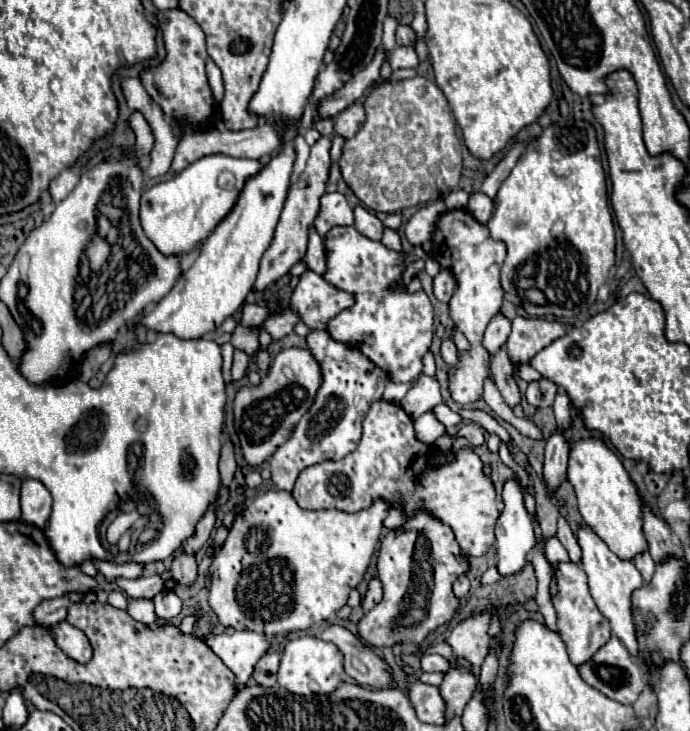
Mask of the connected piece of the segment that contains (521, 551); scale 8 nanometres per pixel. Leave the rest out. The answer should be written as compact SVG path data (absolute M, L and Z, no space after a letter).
M509 480L503 488L503 502L505 502L505 510L501 512L497 526L495 526L495 548L497 548L497 570L501 576L513 576L517 572L521 572L527 566L527 554L535 548L535 532L533 532L533 522L523 506L523 492L519 488L517 480Z

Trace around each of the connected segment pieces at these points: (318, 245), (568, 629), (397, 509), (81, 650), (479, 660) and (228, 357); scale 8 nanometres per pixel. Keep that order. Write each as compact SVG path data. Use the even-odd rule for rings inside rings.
M311 228L311 234L309 234L309 248L307 248L303 262L313 272L317 272L319 276L323 276L327 272L327 248L325 248L323 240L319 238L319 234L315 234L313 228Z
M557 564L557 574L555 574L555 592L553 592L553 606L557 610L557 618L559 618L559 636L567 646L569 652L569 660L575 666L581 666L585 662L589 662L595 652L609 642L611 638L611 628L607 618L603 618L603 614L599 614L599 608L595 606L595 600L591 598L589 592L589 584L587 584L587 574L583 572L583 568L579 568L579 564Z
M399 502L399 506L393 506L391 510L389 510L389 516L385 518L385 528L399 528L399 526L403 526L403 522L405 522L405 504L403 502Z
M59 622L55 626L49 626L49 632L53 634L53 640L57 646L75 662L87 664L93 658L93 646L83 630L71 626L69 622Z
M491 604L483 606L481 610L473 612L465 620L457 622L457 626L449 632L447 644L453 650L453 658L449 660L449 666L455 668L459 660L465 660L469 666L467 670L479 680L481 664L485 662L489 650L499 644L501 632L497 636L489 636L489 626L493 612L499 612L499 618L509 618L513 614L513 608L509 604Z
M227 342L221 346L221 352L223 352L223 376L225 380L229 382L231 380L231 362L233 362L233 346Z

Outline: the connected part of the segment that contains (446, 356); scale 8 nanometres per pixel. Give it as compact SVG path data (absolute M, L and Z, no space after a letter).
M447 338L447 340L441 342L441 356L443 356L443 360L447 364L455 364L457 362L457 348L455 348L453 340Z

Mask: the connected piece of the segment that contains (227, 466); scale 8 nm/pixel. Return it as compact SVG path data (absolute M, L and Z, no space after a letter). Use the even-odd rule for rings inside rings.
M225 432L225 444L223 444L223 450L221 450L221 462L219 462L219 472L221 472L221 484L229 486L231 480L233 480L233 474L237 470L237 464L235 464L235 452L233 452L233 442L231 446L227 446L227 432Z

